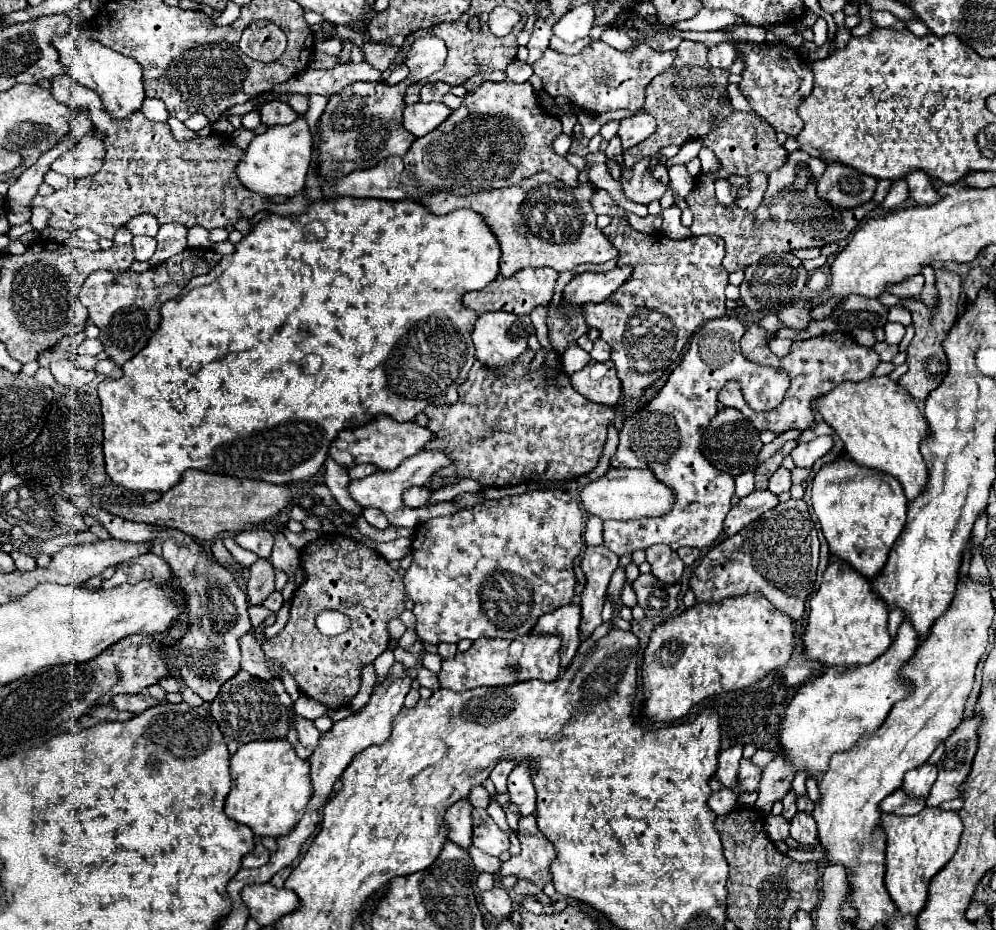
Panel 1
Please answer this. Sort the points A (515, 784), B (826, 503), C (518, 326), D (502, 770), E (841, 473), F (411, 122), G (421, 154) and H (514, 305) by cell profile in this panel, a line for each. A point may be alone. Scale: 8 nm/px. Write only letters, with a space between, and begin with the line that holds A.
A
B E
C
D
F
G
H

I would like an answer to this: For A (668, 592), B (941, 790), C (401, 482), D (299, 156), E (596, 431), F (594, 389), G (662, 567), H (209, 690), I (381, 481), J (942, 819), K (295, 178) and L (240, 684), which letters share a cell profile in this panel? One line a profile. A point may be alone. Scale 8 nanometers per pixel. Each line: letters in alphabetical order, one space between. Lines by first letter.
A
B
C I
D K
E
F
G
H
J
L

